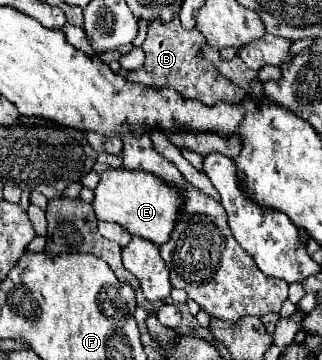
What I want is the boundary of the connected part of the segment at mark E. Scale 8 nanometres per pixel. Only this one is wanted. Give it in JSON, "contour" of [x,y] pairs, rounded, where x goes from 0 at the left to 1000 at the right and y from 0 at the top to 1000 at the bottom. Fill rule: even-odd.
{"contour":[[[335,469],[311,486],[311,508],[292,542],[298,547],[286,575],[311,614],[366,619],[404,653],[447,658],[484,681],[503,681],[516,675],[516,664],[528,664],[528,642],[540,636],[540,619],[553,619],[553,575],[565,575],[565,553],[553,553],[553,531],[540,531],[540,519],[516,519],[503,497],[453,475]]]}

